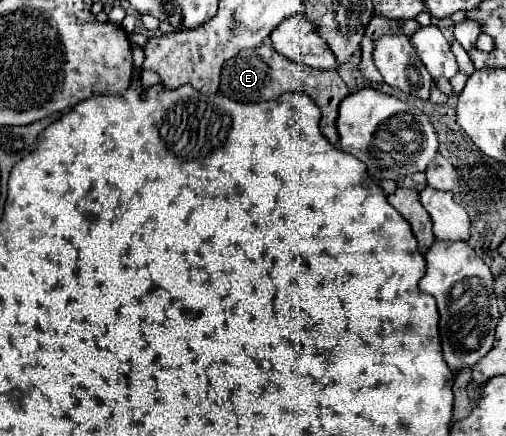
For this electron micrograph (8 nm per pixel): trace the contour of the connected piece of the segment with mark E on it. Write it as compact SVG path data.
M269 42L263 46L243 50L231 60L225 62L223 72L221 72L221 82L219 90L223 96L241 100L241 102L261 102L261 100L275 100L285 92L303 92L307 94L319 108L321 108L321 132L323 136L331 142L337 144L337 134L335 134L335 118L337 118L337 108L343 98L351 94L347 84L341 80L337 70L315 70L311 66L291 62L291 58L283 58L279 52L271 48Z

